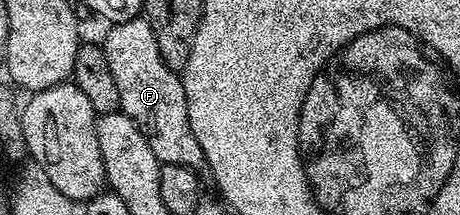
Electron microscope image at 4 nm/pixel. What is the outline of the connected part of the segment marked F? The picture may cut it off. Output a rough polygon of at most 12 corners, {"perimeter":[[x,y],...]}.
{"perimeter":[[144,18],[103,39],[120,111],[162,164],[204,169],[180,75]]}

